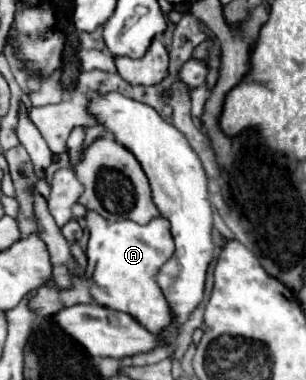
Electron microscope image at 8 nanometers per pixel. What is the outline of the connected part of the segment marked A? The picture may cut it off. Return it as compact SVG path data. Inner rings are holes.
M88 211L86 223L90 231L88 247L98 247L96 265L90 277L90 295L94 301L98 305L134 315L134 319L138 319L144 327L150 327L150 331L166 327L166 323L170 323L170 307L166 307L166 299L162 291L158 291L154 275L174 253L170 223L166 223L164 217L154 217L148 225L138 225L130 219L108 221L96 211Z

